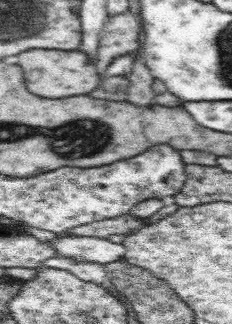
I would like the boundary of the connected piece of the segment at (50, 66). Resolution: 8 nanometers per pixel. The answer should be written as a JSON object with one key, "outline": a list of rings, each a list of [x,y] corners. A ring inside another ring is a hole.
{"outline":[[[31,49],[17,53],[17,65],[23,73],[23,85],[31,95],[43,99],[61,99],[71,95],[85,95],[99,83],[99,77],[81,53],[55,53],[51,49]]]}

